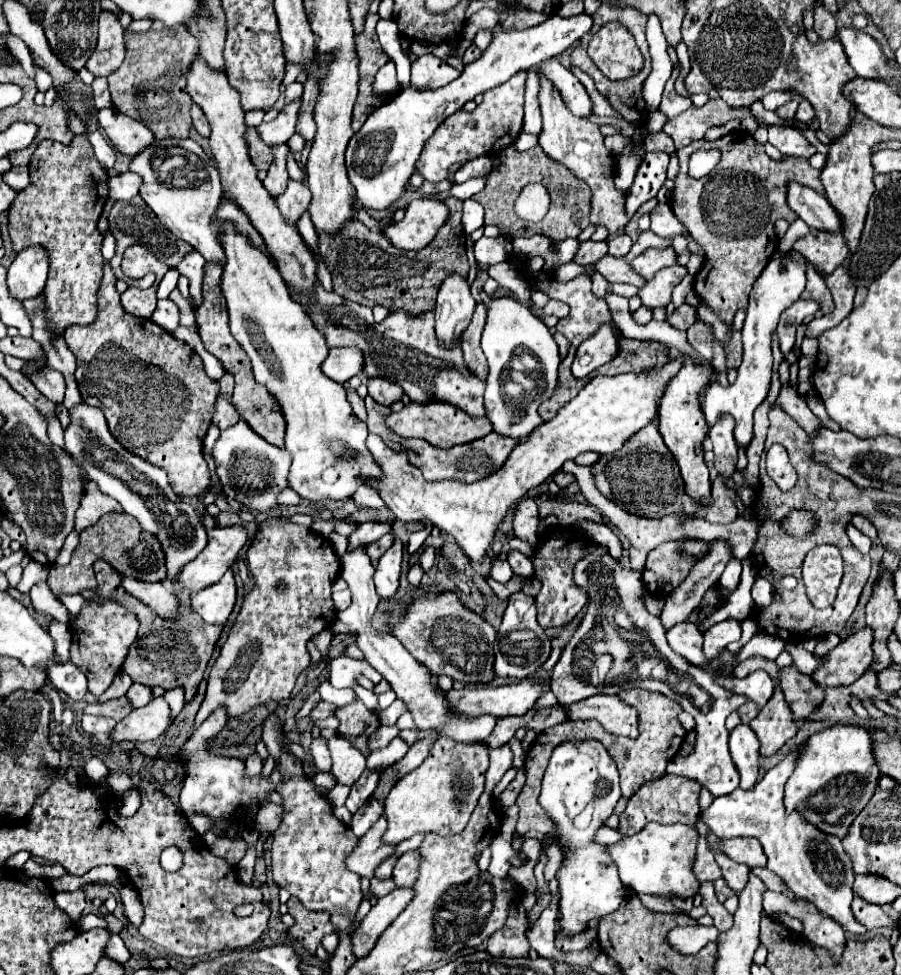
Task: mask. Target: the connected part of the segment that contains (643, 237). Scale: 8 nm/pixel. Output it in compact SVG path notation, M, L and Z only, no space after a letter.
M651 230L644 231L640 234L637 241L632 245L631 250L627 255L624 256L624 259L627 262L630 262L638 255L642 254L649 247L656 247L664 249L671 245L670 239L664 239L654 234Z

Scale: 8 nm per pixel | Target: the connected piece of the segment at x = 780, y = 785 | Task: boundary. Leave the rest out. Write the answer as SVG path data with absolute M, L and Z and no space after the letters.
M808 741L800 743L776 767L768 769L766 775L752 789L738 787L730 795L716 797L706 811L698 813L698 819L712 833L716 833L718 839L756 837L762 843L764 851L768 853L768 869L780 875L788 883L788 887L794 891L796 897L808 899L826 917L832 917L834 921L844 925L844 929L848 929L850 933L862 935L866 933L866 927L862 927L850 911L850 903L854 897L852 895L854 871L852 871L850 857L842 849L840 839L808 823L804 819L804 811L794 809L788 813L784 807L784 783L792 775L792 769L796 767L796 761L800 759L800 753L804 751L806 743Z

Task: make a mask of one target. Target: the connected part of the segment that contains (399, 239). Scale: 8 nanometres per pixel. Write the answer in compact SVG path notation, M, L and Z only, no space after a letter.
M414 199L406 207L406 217L396 225L386 227L384 235L398 249L424 249L436 237L436 231L444 225L444 221L448 221L448 217L450 213L444 201Z

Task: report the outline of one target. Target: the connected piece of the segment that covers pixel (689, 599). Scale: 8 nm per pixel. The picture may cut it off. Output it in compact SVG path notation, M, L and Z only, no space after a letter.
M724 539L712 541L712 553L708 553L708 557L704 557L704 561L698 561L692 567L686 581L666 597L666 603L664 603L664 609L660 615L664 629L684 623L688 619L688 615L700 605L706 589L710 589L712 585L718 583L726 563L732 557L734 555L732 555L732 547L728 541L724 541Z

